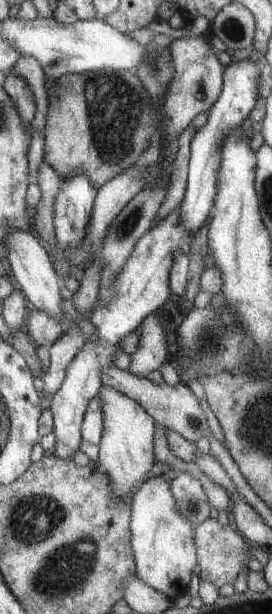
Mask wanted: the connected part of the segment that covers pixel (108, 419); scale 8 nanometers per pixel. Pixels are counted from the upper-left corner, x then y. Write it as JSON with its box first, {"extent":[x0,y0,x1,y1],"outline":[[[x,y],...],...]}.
{"extent":[98,385,156,501],"outline":[[[102,385],[98,397],[102,401],[104,417],[104,430],[99,444],[99,469],[110,477],[112,497],[114,501],[118,501],[128,493],[136,493],[138,487],[147,481],[146,477],[156,462],[153,451],[156,423],[136,401],[129,399],[114,387]]]}

